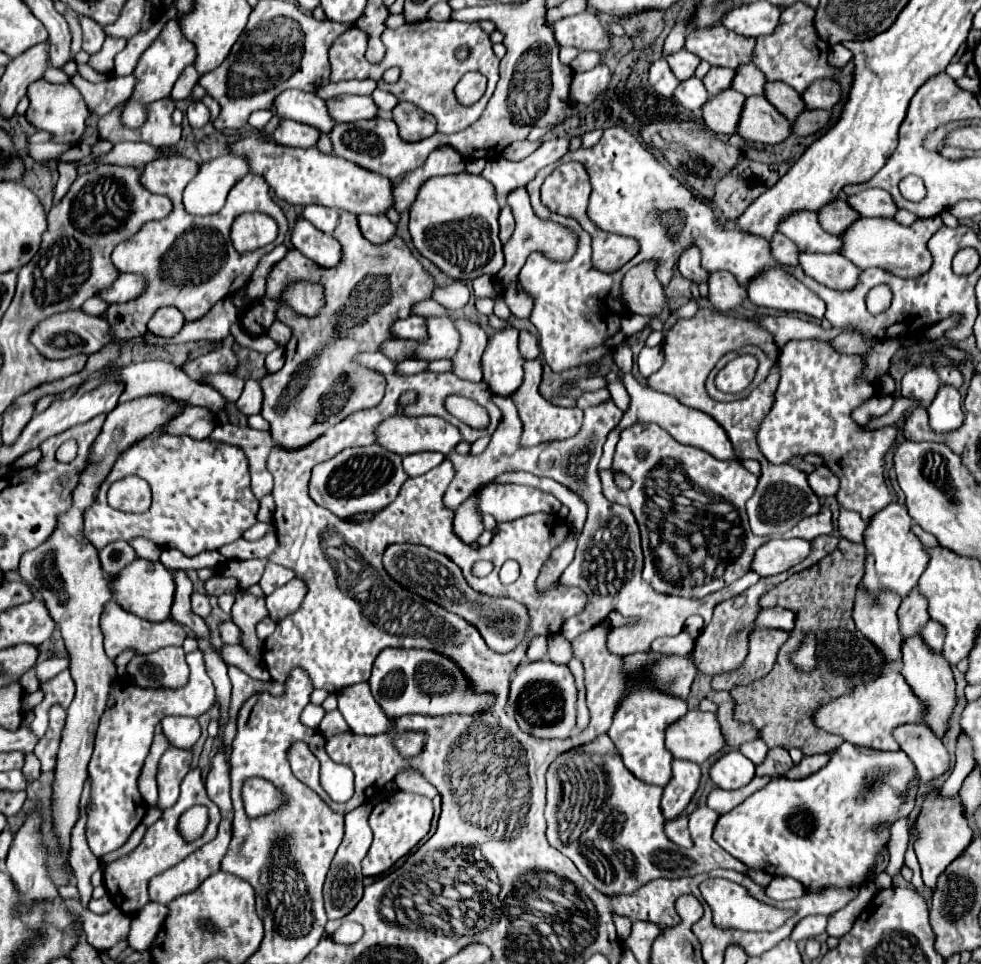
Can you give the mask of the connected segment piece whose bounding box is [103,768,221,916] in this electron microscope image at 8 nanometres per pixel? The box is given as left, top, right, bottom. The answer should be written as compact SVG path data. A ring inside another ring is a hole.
M195 768L195 770L191 770L191 772L185 776L185 780L183 780L183 784L181 784L181 796L179 796L177 804L175 804L173 808L167 808L167 810L163 812L163 816L161 816L153 826L149 826L143 842L141 842L131 854L127 854L127 856L123 856L123 858L119 858L119 860L115 860L115 862L111 862L111 864L107 864L107 866L103 868L103 884L105 884L107 892L109 892L109 896L111 896L113 900L117 900L115 904L117 904L125 914L135 916L147 902L151 902L151 900L149 900L149 892L147 892L149 880L151 880L153 876L165 872L167 868L179 864L183 858L187 858L191 852L195 852L195 850L201 848L203 844L211 842L211 840L217 836L219 822L221 822L221 812L219 812L217 804L211 802L209 796L207 796L207 792L203 790L201 772L199 772L199 768ZM195 804L203 804L203 806L209 808L209 826L207 826L205 834L203 834L199 840L195 840L195 842L185 842L185 840L179 838L179 834L177 834L177 830L175 830L175 818L179 818L187 808L191 808L191 806L195 806Z

